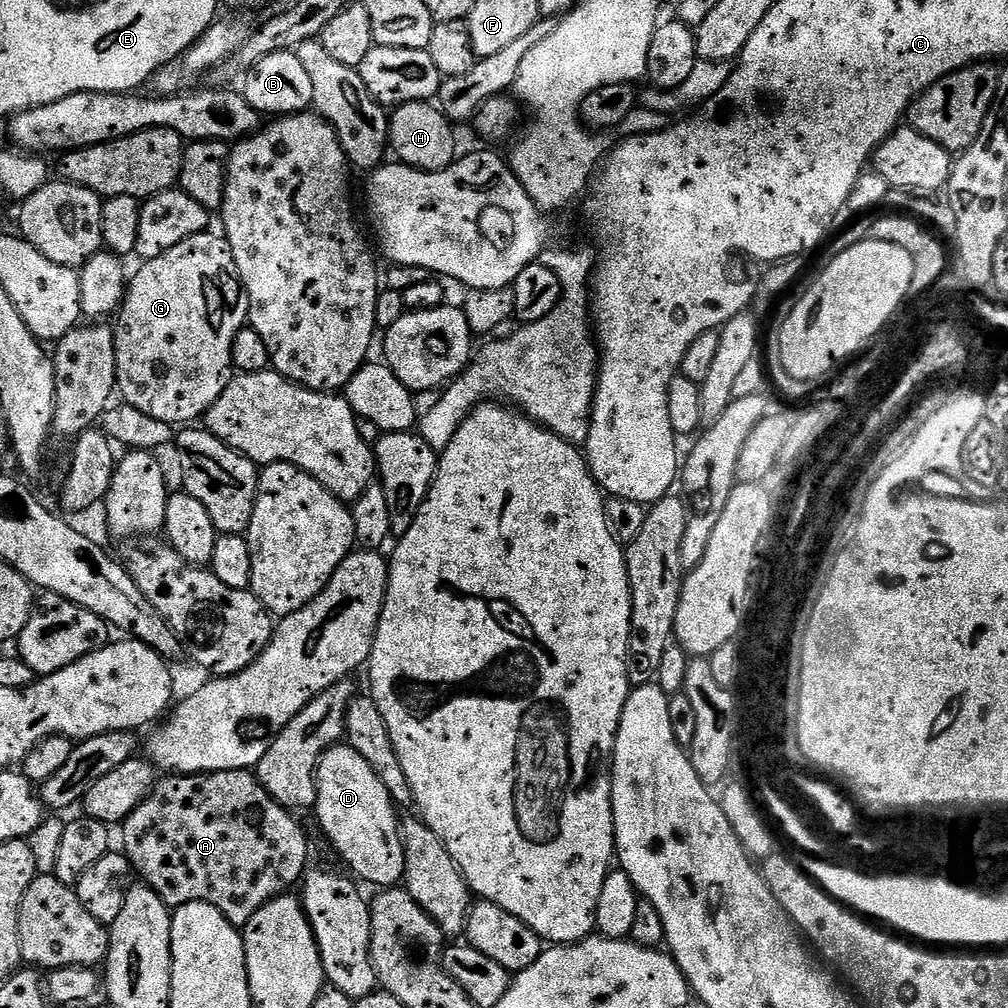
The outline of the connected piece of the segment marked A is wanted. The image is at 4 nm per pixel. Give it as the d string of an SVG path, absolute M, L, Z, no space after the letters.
M230 770L229 772L202 772L199 774L168 774L157 779L152 792L137 806L127 818L124 819L122 831L124 831L124 845L122 851L127 860L132 863L133 873L143 883L147 884L162 898L162 902L169 909L181 908L190 902L206 902L218 909L224 917L236 928L243 929L249 918L266 902L270 902L276 896L283 896L292 887L301 883L302 877L309 867L308 861L308 836L304 828L295 820L289 809L283 808L272 795L260 785L260 779L252 770Z

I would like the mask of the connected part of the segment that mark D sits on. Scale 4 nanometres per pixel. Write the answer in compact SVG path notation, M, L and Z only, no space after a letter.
M341 742L323 752L316 763L316 820L325 838L332 843L333 850L352 867L351 875L361 876L368 884L377 884L375 887L380 890L399 885L404 879L404 847L400 841L400 820L396 812L397 805L392 803L386 786L382 786L378 774L370 770L358 750Z

